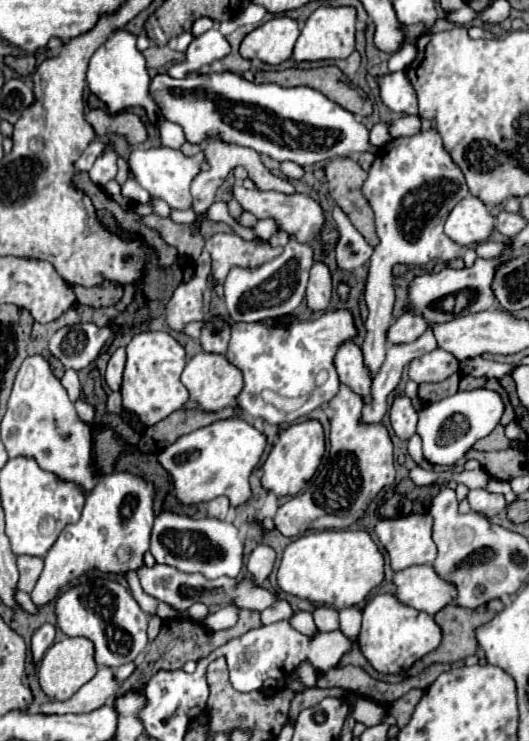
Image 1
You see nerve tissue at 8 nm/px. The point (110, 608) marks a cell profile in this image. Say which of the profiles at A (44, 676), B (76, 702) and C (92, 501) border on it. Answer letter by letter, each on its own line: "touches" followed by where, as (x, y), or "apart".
A: touches (89, 641)
B: touches (106, 666)
C: touches (101, 574)

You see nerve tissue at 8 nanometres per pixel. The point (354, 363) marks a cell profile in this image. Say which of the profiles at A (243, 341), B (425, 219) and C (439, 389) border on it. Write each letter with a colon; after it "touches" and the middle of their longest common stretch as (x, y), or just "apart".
A: touches (335, 364)
B: touches (365, 362)
C: apart

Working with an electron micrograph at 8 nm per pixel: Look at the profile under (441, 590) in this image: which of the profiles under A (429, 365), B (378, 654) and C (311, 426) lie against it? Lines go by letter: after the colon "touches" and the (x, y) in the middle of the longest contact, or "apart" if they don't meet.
A: apart
B: touches (411, 606)
C: apart

